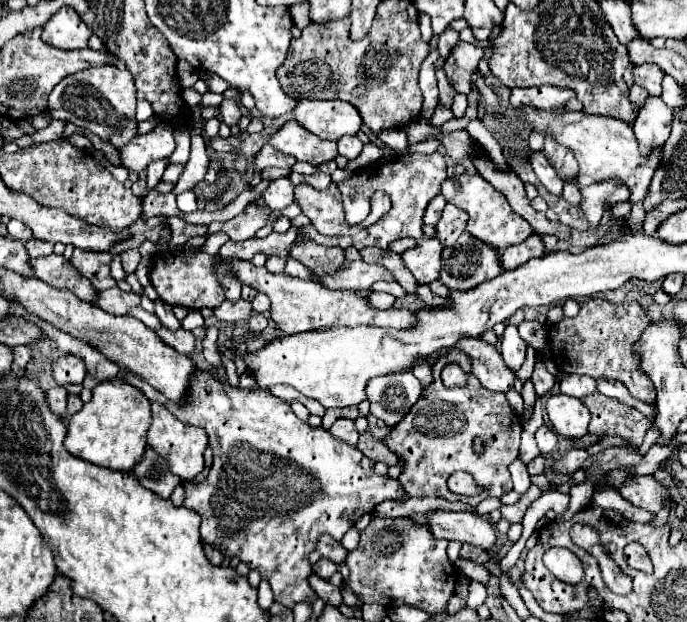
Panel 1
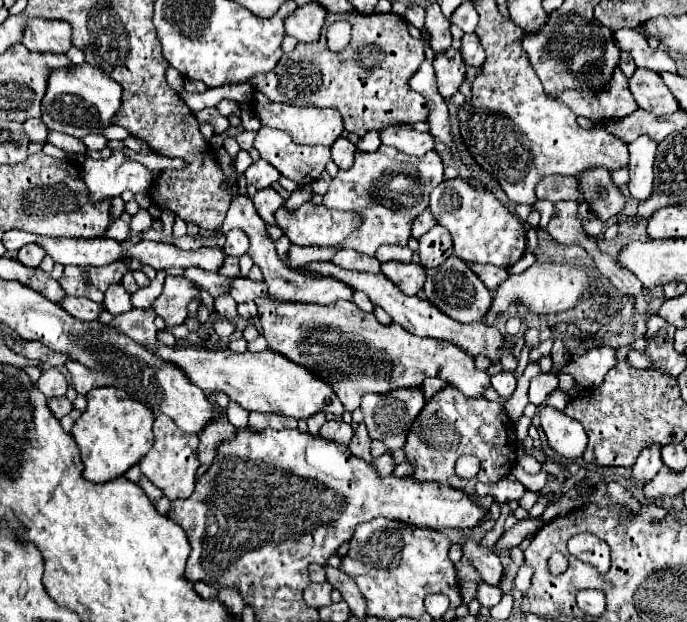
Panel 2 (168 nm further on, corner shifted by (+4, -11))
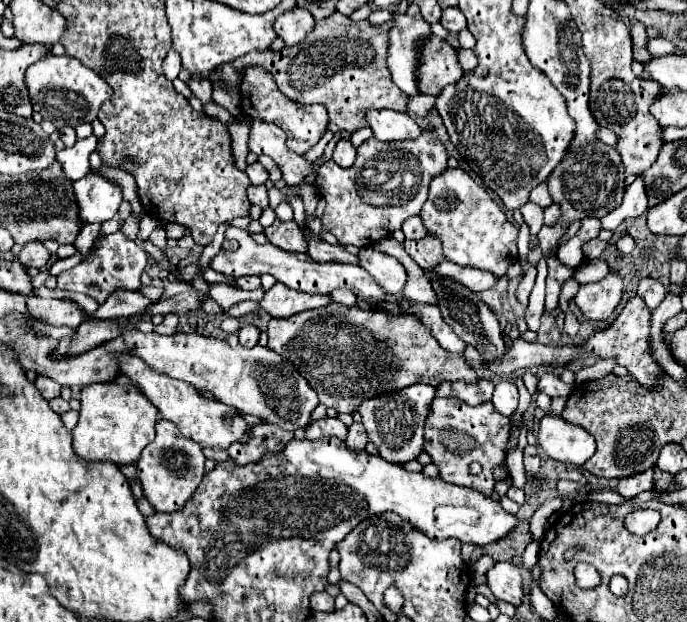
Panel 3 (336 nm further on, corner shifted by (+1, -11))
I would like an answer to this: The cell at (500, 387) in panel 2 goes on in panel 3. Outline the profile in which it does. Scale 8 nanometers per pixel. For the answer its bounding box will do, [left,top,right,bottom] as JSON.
[493,379,519,415]

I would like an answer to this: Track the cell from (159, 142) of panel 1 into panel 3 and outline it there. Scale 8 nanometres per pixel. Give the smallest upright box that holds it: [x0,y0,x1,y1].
[73,171,123,223]

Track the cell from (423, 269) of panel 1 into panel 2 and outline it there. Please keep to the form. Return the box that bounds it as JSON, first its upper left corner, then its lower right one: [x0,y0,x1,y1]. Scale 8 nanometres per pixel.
[382,263,424,295]

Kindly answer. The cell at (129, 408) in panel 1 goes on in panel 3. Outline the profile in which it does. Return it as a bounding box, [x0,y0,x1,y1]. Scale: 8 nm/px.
[73,383,157,465]

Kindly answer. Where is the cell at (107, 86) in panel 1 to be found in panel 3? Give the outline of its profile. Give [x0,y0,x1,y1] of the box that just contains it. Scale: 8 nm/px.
[25,55,113,129]

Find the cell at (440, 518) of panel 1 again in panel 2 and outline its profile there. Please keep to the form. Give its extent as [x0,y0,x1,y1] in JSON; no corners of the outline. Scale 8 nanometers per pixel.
[464,537,504,587]

